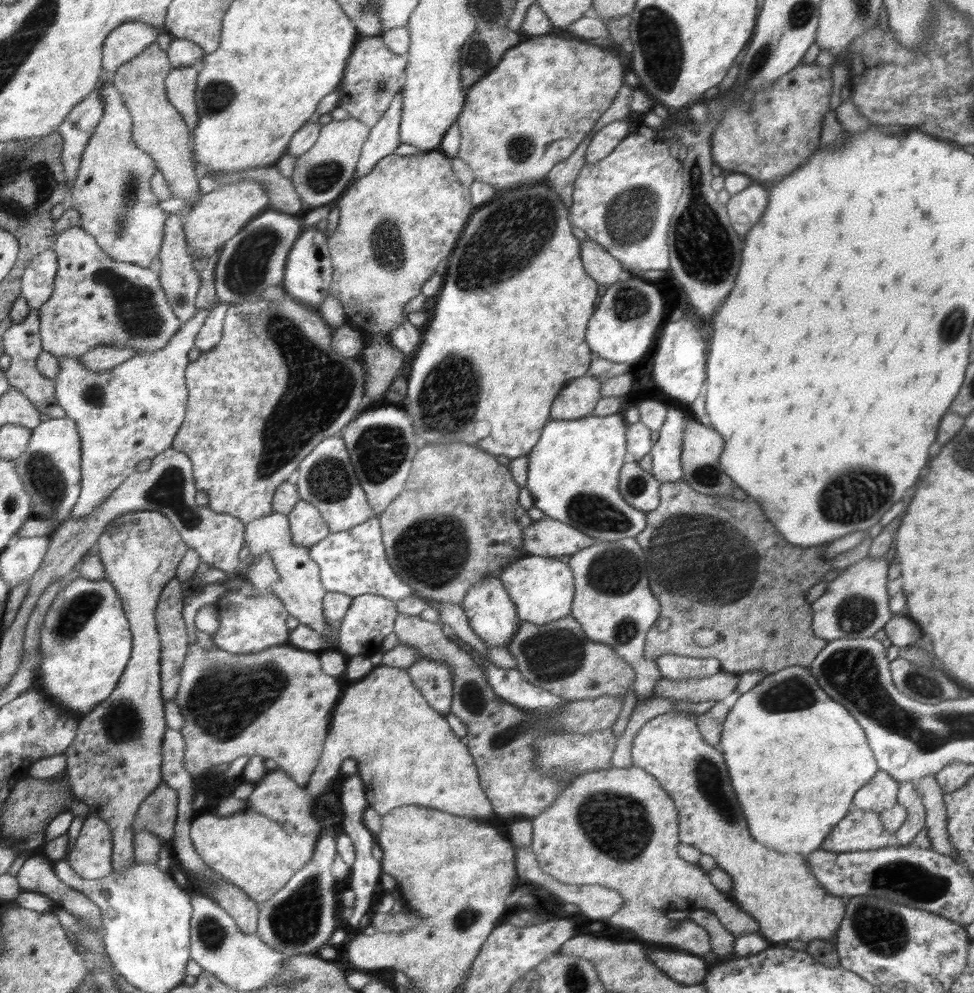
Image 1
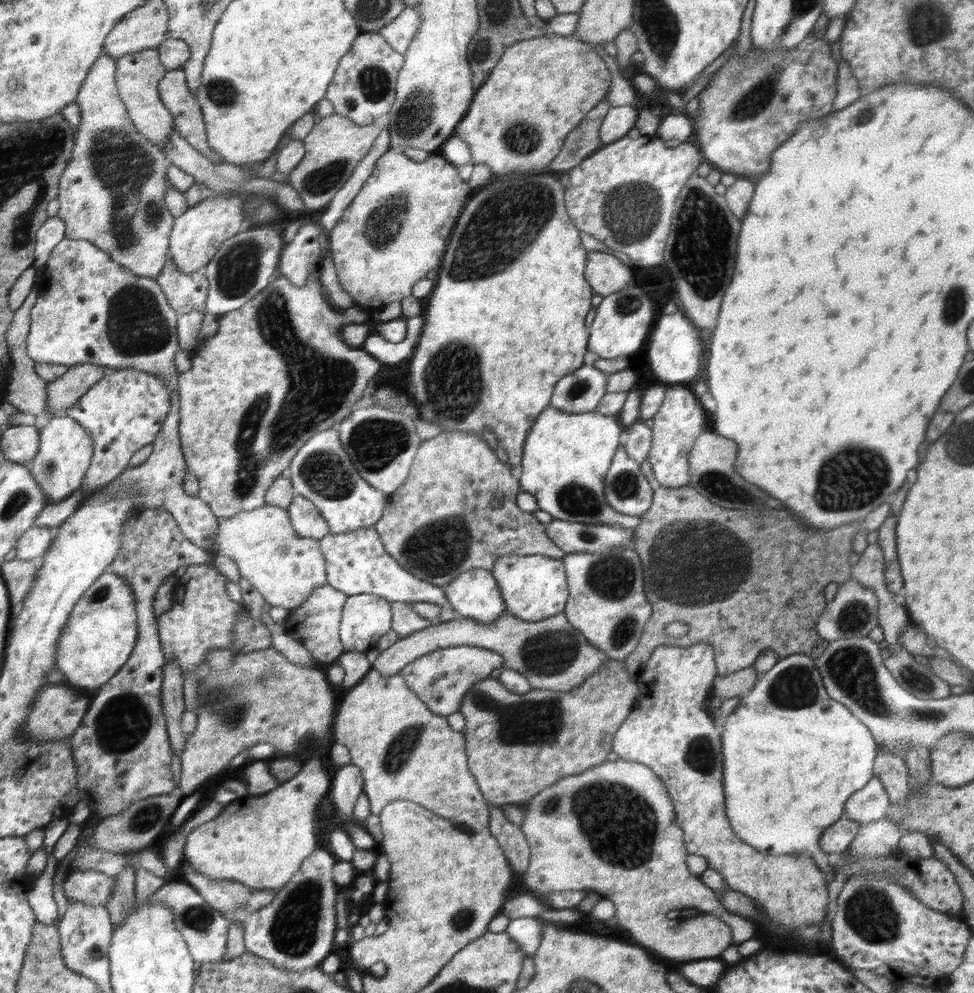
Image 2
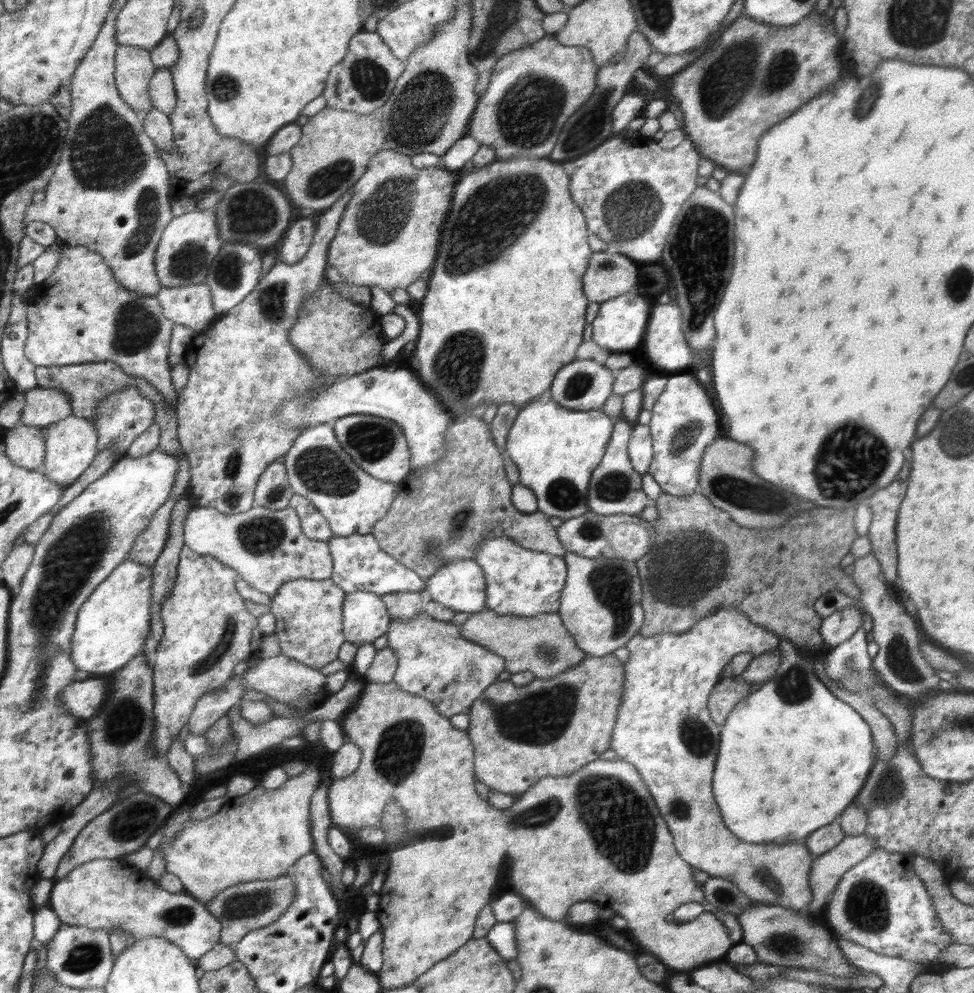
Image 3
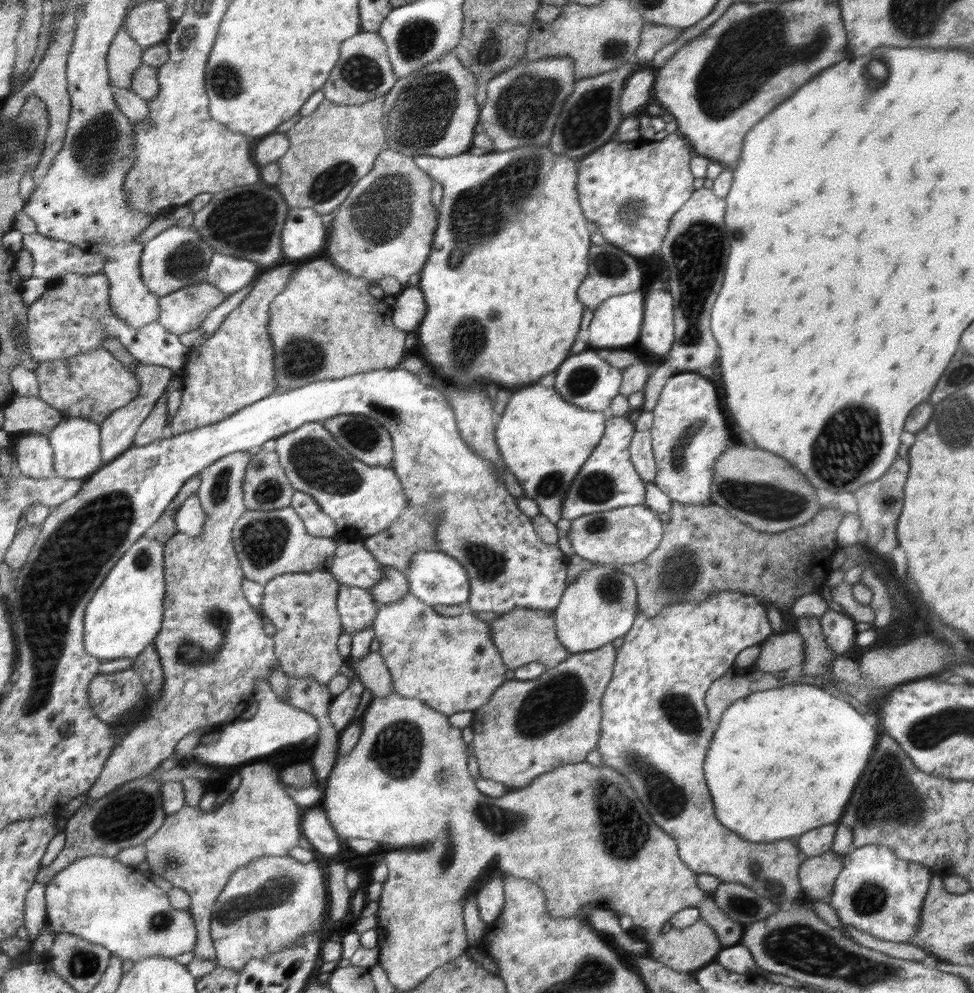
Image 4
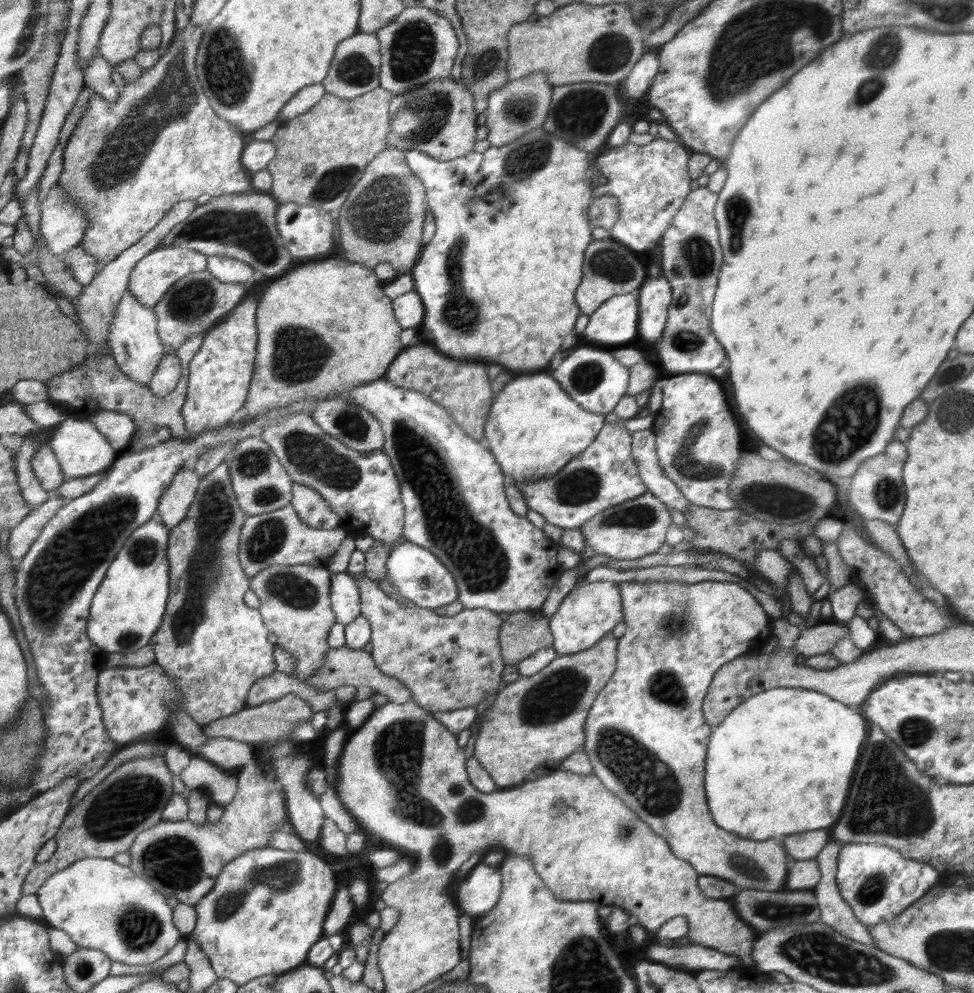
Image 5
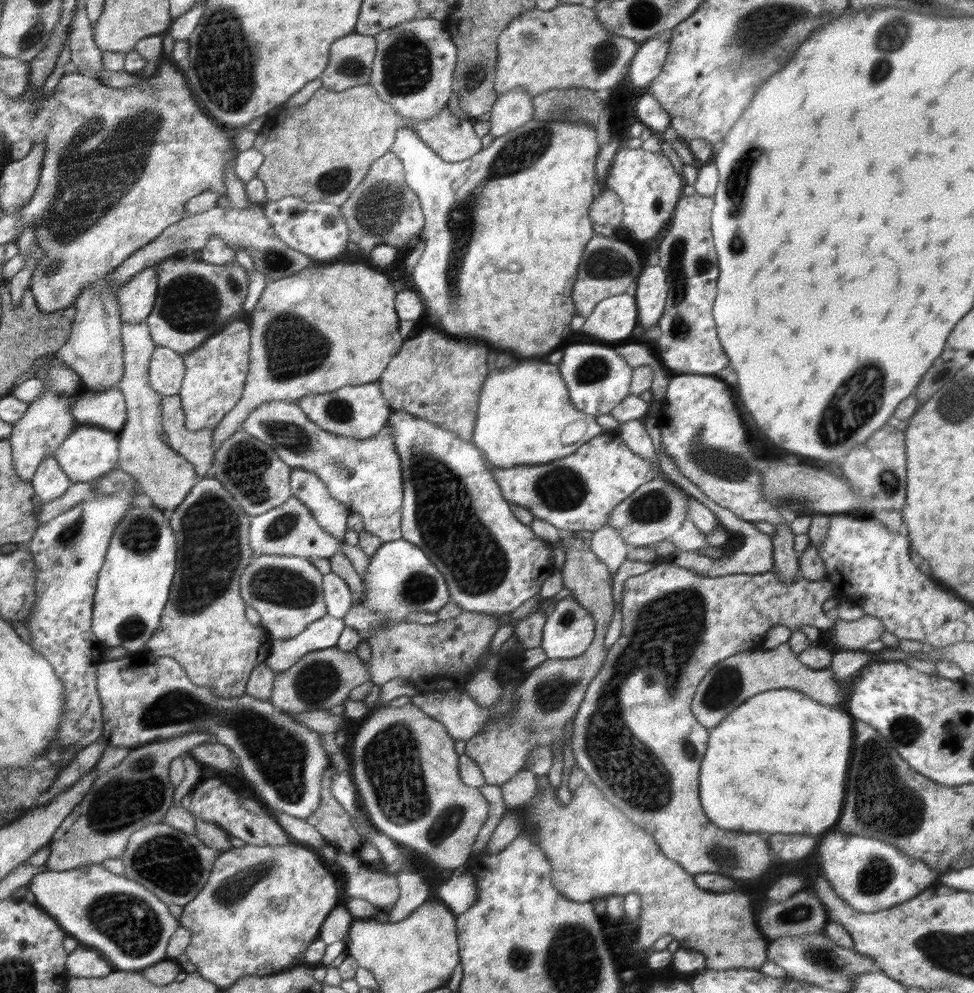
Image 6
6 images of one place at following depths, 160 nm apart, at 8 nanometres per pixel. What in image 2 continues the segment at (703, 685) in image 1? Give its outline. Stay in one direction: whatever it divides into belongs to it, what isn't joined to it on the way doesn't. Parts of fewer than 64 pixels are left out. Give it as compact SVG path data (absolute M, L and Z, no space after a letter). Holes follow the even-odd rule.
M753 666L728 676L716 676L711 684L710 696L722 697L724 700L735 696L742 696L754 688L758 679L759 674Z

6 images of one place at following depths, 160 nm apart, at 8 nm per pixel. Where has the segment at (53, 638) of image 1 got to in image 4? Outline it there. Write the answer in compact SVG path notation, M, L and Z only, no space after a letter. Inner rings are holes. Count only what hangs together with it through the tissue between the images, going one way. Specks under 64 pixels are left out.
M147 535L126 550L105 578L106 586L94 593L86 615L86 650L103 662L136 658L153 642L163 621L165 576L163 544Z

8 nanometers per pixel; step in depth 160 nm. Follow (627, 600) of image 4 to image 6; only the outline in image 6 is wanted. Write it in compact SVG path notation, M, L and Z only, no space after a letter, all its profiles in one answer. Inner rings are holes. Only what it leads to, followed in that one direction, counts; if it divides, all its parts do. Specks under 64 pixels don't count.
M560 596L543 626L541 647L546 658L574 658L590 646L595 635L595 620L575 598Z

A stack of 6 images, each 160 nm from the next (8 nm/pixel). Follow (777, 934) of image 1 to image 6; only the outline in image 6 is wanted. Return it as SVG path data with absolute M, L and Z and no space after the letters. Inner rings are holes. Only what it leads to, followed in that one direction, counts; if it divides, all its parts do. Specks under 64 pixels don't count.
M669 556L665 558L658 557L656 566L644 572L644 574L629 577L622 587L622 632L616 642L609 648L606 658L596 673L596 676L590 681L586 687L584 698L580 703L578 712L573 720L573 733L571 736L572 752L575 758L575 764L586 772L587 781L600 790L602 797L610 801L612 806L628 817L636 826L643 829L646 833L654 837L654 841L658 844L660 850L670 860L677 862L684 870L687 870L691 875L702 873L718 873L725 877L730 877L735 880L756 880L765 872L770 870L770 866L778 861L770 849L768 843L768 834L760 833L744 833L732 830L724 830L715 826L715 824L704 814L700 801L700 766L703 756L706 752L706 746L709 739L709 729L702 726L694 714L692 714L691 702L695 690L702 680L702 677L712 668L717 662L723 661L725 658L734 656L735 654L747 651L751 642L765 636L765 633L776 626L776 624L784 624L791 631L798 630L802 624L812 625L820 630L821 637L826 634L831 634L835 627L836 617L834 613L825 613L822 608L823 602L834 596L834 587L829 580L810 582L802 577L799 577L794 582L785 583L779 579L777 570L772 567L768 572L760 574L728 574L720 577L705 577L699 575L691 569L674 566L669 561Z

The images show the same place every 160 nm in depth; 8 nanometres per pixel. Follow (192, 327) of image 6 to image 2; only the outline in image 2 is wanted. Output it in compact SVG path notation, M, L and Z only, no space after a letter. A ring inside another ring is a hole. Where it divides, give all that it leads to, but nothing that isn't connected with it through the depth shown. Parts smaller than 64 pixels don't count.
M170 261L155 281L160 284L165 298L169 300L169 306L176 311L178 317L192 313L192 310L205 310L209 280L202 270L182 274Z

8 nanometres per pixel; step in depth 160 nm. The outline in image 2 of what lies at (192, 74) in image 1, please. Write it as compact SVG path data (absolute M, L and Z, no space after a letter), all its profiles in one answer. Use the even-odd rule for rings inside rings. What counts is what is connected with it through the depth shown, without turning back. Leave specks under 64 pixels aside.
M181 68L166 72L158 86L161 101L172 111L173 126L198 152L201 152L214 164L222 163L223 158L209 145L208 131L204 121L204 112L190 91L185 71Z

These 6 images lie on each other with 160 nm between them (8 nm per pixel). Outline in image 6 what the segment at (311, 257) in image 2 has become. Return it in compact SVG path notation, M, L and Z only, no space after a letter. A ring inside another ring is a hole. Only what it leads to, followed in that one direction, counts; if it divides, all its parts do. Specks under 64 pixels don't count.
M284 197L261 205L275 235L290 248L316 260L332 260L346 250L348 227L341 208L327 202L306 202L302 197Z

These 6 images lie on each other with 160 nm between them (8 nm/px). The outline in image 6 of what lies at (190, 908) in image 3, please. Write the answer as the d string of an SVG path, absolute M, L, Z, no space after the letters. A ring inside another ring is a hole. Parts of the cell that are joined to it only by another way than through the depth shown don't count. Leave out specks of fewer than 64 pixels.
M86 864L72 870L43 871L32 877L29 890L35 894L36 905L53 916L70 937L100 950L118 971L141 971L168 959L168 946L179 929L180 921L169 912L153 891L146 890L134 879L110 873L99 864Z

